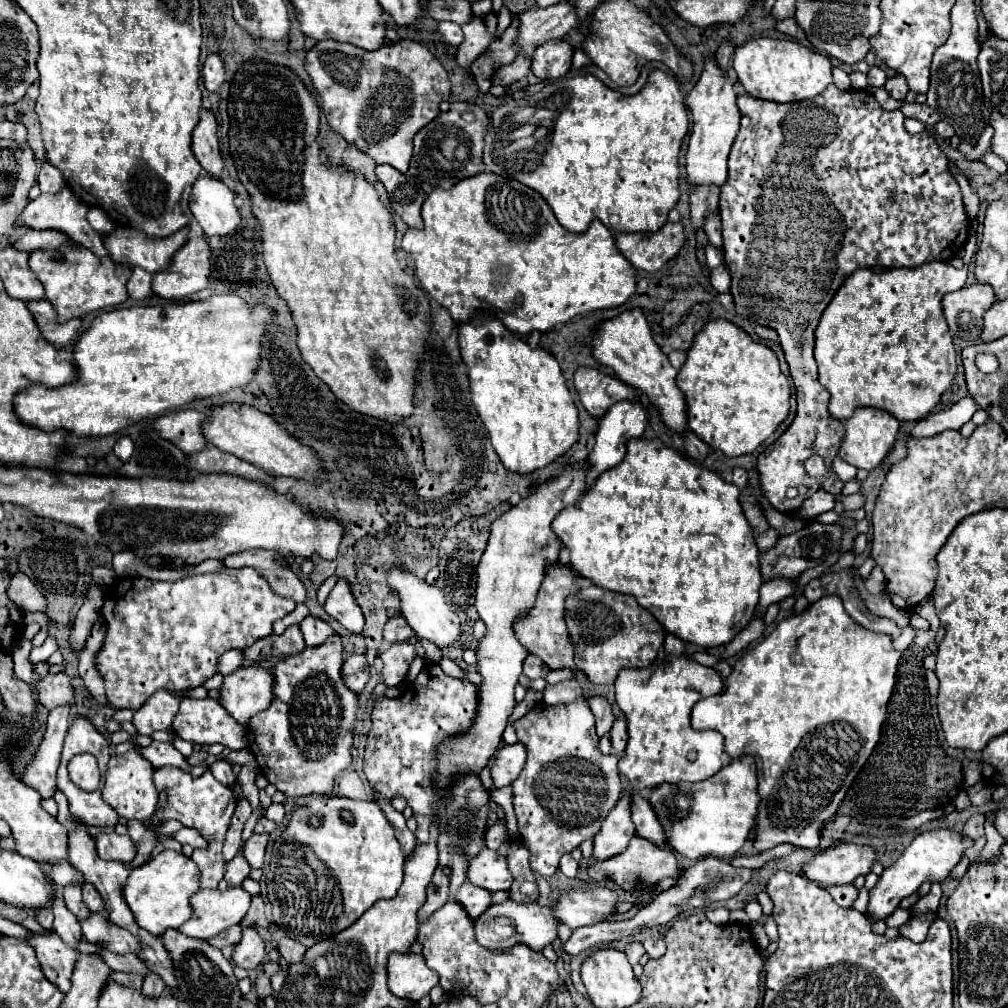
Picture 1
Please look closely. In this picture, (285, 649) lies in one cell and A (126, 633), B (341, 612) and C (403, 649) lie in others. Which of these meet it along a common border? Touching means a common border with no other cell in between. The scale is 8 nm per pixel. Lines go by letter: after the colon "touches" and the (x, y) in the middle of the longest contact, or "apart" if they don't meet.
A: touches (258, 640)
B: apart
C: apart

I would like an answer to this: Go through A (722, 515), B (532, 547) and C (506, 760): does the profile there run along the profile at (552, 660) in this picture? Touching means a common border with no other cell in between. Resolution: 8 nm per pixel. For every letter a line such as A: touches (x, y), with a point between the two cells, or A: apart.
A: touches (575, 570)
B: touches (529, 609)
C: apart

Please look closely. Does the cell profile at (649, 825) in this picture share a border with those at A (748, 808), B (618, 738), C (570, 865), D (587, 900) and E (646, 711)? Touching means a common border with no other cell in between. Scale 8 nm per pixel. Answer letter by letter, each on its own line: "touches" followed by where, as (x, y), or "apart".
A: touches (658, 819)
B: apart
C: apart
D: apart
E: touches (638, 790)

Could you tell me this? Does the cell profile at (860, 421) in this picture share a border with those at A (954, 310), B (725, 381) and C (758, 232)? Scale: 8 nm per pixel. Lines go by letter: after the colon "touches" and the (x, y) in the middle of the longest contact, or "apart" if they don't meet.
A: apart
B: apart
C: touches (841, 439)

